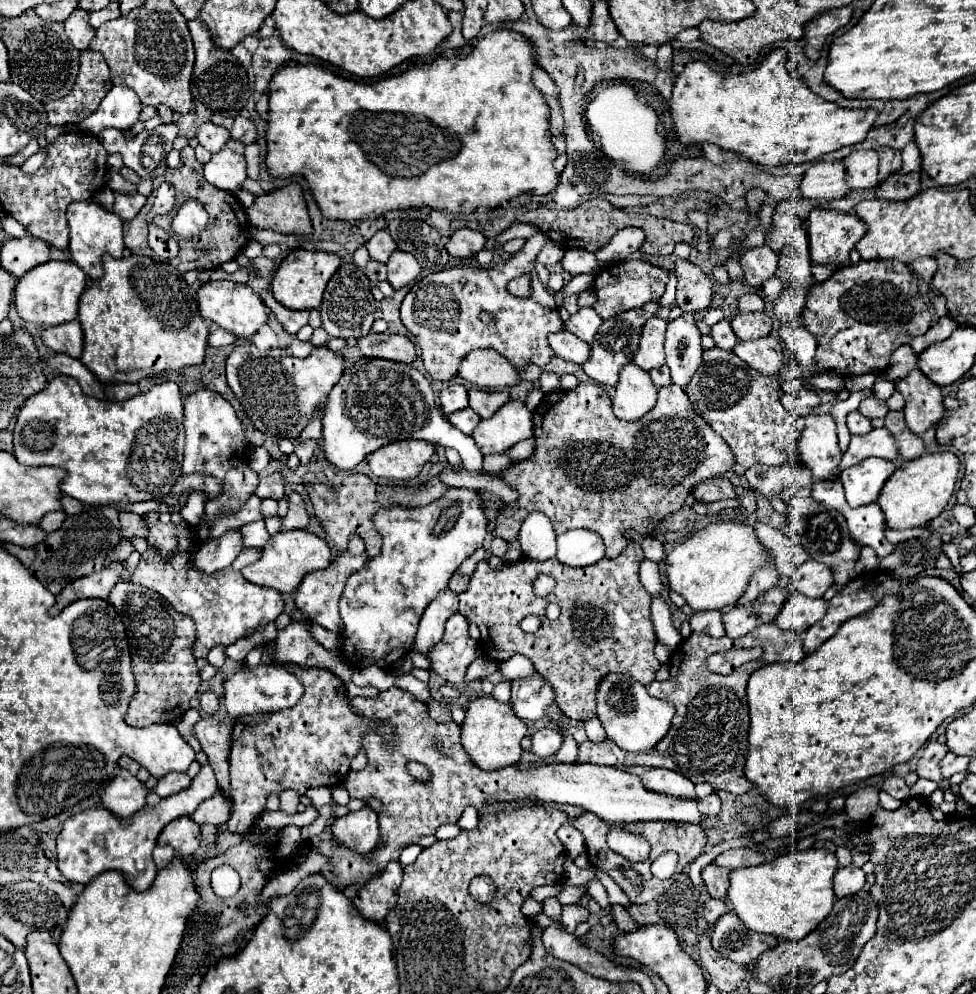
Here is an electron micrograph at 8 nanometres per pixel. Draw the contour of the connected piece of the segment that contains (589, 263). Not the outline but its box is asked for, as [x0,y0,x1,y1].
[562,249,600,275]

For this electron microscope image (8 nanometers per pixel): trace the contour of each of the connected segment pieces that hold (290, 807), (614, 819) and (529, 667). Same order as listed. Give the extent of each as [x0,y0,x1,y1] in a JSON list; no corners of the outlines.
[[280,789,300,815],[322,687,700,889],[500,655,536,681]]

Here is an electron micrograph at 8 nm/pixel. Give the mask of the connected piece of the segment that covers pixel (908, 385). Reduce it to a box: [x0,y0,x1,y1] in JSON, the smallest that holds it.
[896,367,944,435]

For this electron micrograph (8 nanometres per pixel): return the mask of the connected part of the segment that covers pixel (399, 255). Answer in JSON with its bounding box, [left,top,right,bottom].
[386,249,420,291]

